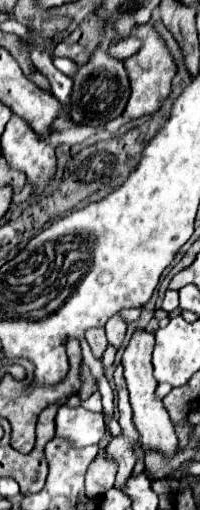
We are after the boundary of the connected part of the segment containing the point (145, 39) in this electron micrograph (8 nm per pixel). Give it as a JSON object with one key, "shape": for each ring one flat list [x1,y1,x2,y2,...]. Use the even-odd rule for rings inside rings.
{"shape":[[153,24,139,26,133,30,133,34,137,38,141,38,143,46,135,56,123,60,123,64,129,72,129,78,131,78,131,96,129,96,125,114,129,118,139,118,145,114,155,114,163,106,165,98,171,92,171,80,175,76,175,64,173,64,173,58,169,56,165,42,159,38,159,32,153,28]]}

